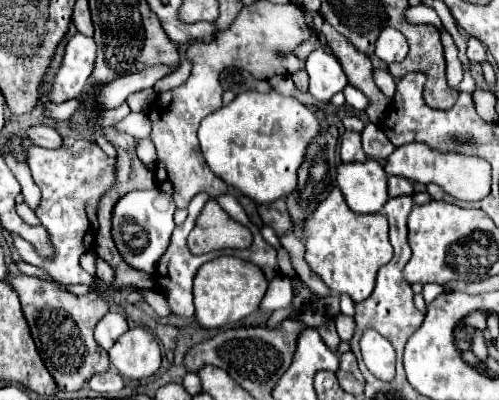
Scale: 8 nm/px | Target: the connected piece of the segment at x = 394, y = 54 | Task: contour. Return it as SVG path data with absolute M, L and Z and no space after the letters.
M386 28L380 32L378 42L376 42L376 56L382 62L386 64L400 62L406 58L406 54L408 54L408 42L400 30Z

